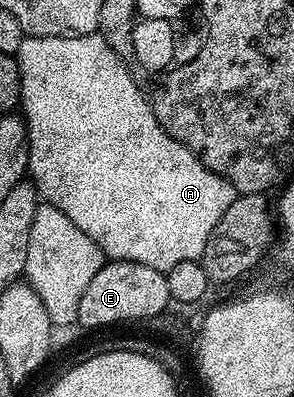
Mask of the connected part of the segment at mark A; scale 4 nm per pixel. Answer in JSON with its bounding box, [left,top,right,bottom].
[16,34,238,273]

